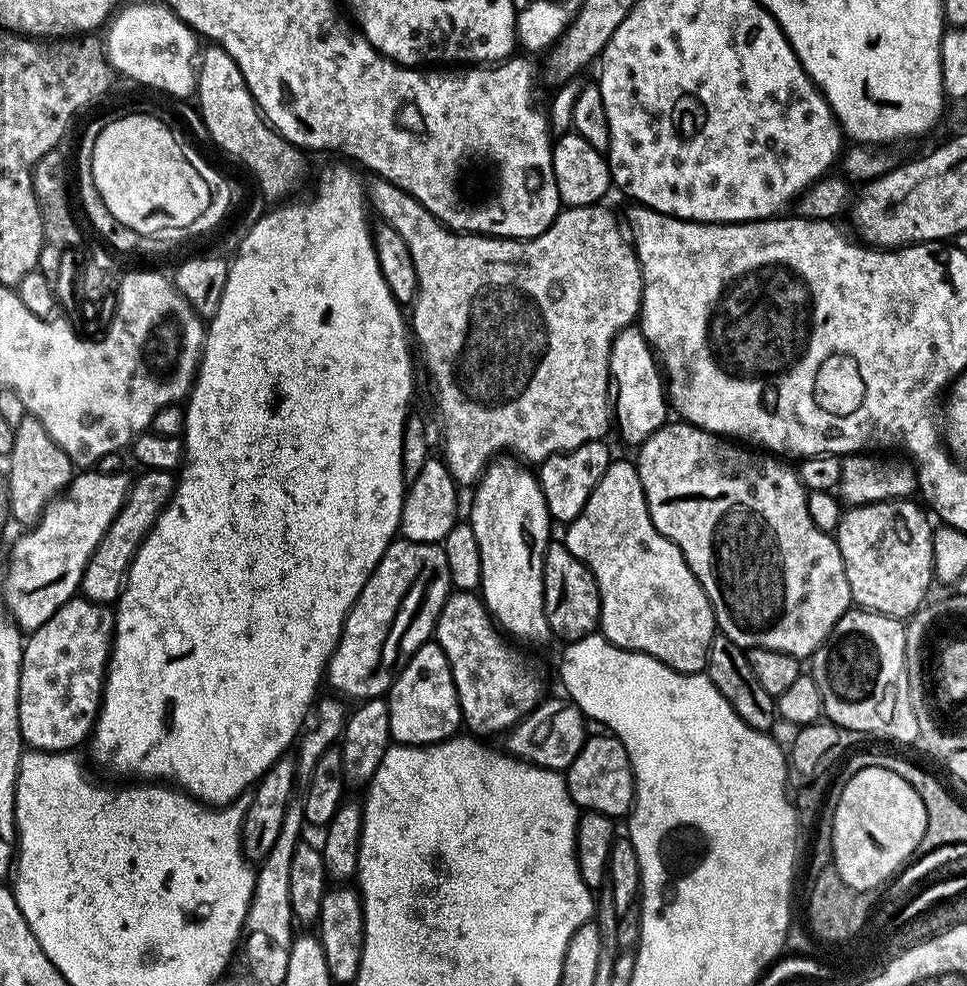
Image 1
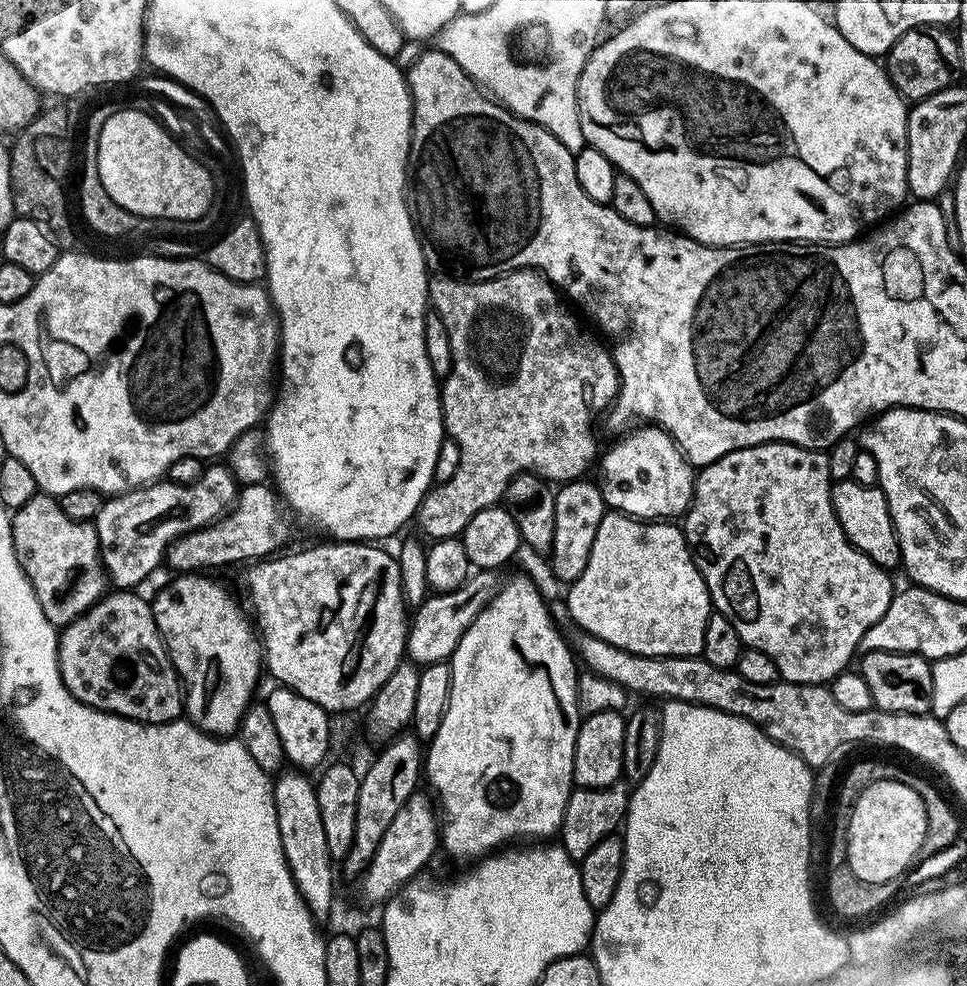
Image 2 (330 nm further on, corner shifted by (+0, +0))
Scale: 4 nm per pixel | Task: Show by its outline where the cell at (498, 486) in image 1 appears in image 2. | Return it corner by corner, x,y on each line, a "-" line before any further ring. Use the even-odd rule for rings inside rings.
526,577
501,583
490,603
462,634
450,667
452,685
446,714
422,760
427,787
434,793
442,817
443,851
445,848
460,860
476,862
493,850
523,841
523,836
555,837
574,787
574,746
582,719
576,701
578,664
569,641
563,640
552,625
539,590

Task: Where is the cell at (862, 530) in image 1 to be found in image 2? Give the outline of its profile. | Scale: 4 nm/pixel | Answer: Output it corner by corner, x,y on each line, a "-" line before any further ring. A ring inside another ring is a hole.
851,478
835,481
832,486
832,505
846,538
854,547
862,550
866,558
889,570
901,563
900,543
890,518
888,499
880,487
862,486
862,482

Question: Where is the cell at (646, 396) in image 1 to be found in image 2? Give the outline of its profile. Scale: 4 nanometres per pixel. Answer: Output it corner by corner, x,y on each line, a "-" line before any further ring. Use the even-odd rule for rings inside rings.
655,426
636,427
628,430
633,430
633,432
625,431
623,433
625,436
604,456
602,491
604,493
605,505
609,509
625,512
627,516
638,520
664,522
669,518
683,517
692,504
692,491
696,485
693,465
688,463
683,452
680,451
680,445
663,428

